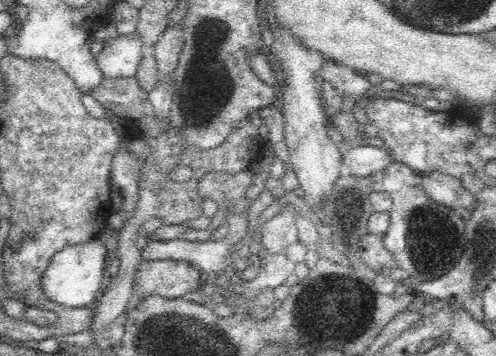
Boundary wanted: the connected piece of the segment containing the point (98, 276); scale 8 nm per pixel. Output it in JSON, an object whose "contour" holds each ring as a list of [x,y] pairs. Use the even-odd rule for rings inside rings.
{"contour":[[[100,237],[89,238],[86,242],[66,246],[50,259],[50,264],[44,272],[42,288],[46,297],[61,306],[70,308],[88,307],[98,299],[102,279],[106,276],[106,254],[110,252]]]}

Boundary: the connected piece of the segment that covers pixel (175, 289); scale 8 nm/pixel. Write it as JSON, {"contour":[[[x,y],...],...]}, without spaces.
{"contour":[[[168,259],[140,262],[134,281],[144,288],[145,297],[152,294],[166,299],[186,299],[202,290],[200,272],[185,261]]]}

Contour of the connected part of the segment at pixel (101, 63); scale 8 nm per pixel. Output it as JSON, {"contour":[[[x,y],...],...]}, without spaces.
{"contour":[[[135,34],[120,35],[105,43],[97,54],[97,67],[110,79],[134,77],[144,46]]]}

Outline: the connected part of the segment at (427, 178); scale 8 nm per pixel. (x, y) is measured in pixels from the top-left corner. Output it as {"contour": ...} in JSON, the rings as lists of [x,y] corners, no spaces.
{"contour":[[[438,170],[423,175],[421,178],[421,187],[438,204],[443,204],[454,210],[467,208],[473,211],[476,208],[476,198],[470,194],[461,183],[461,179],[454,178],[449,174],[444,174]]]}

